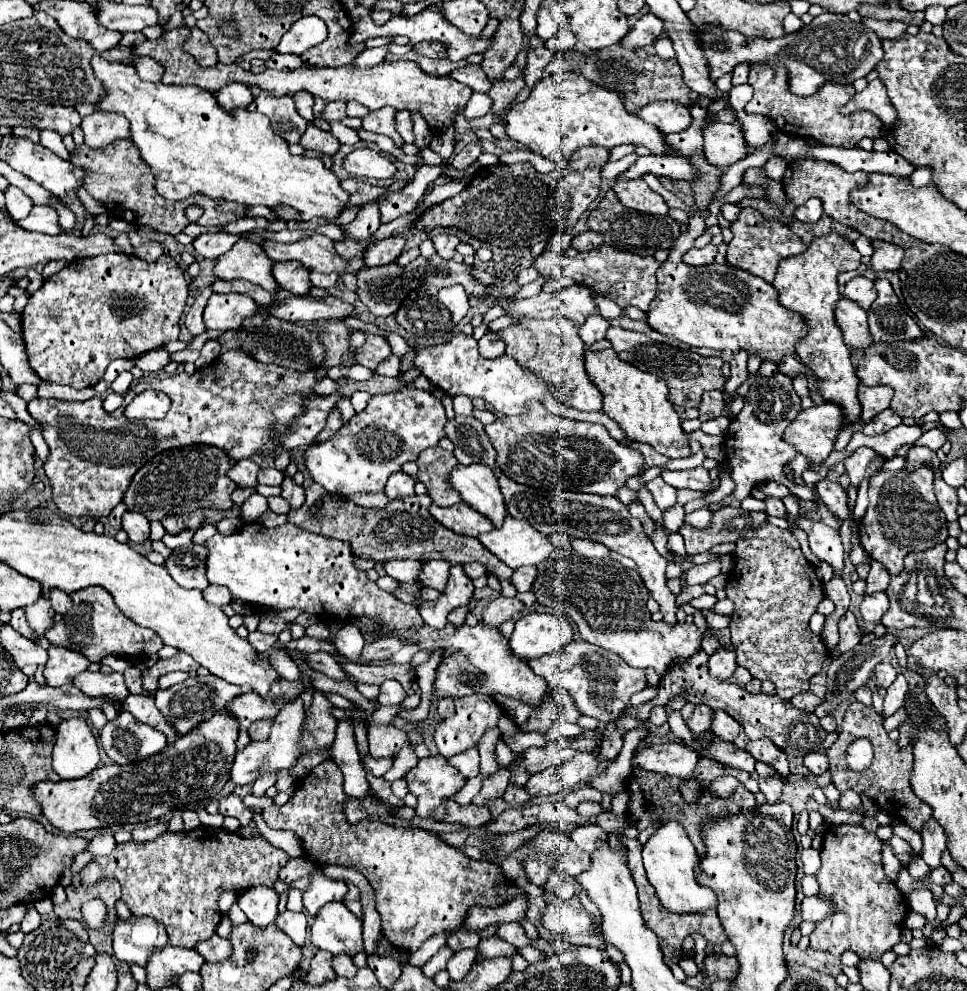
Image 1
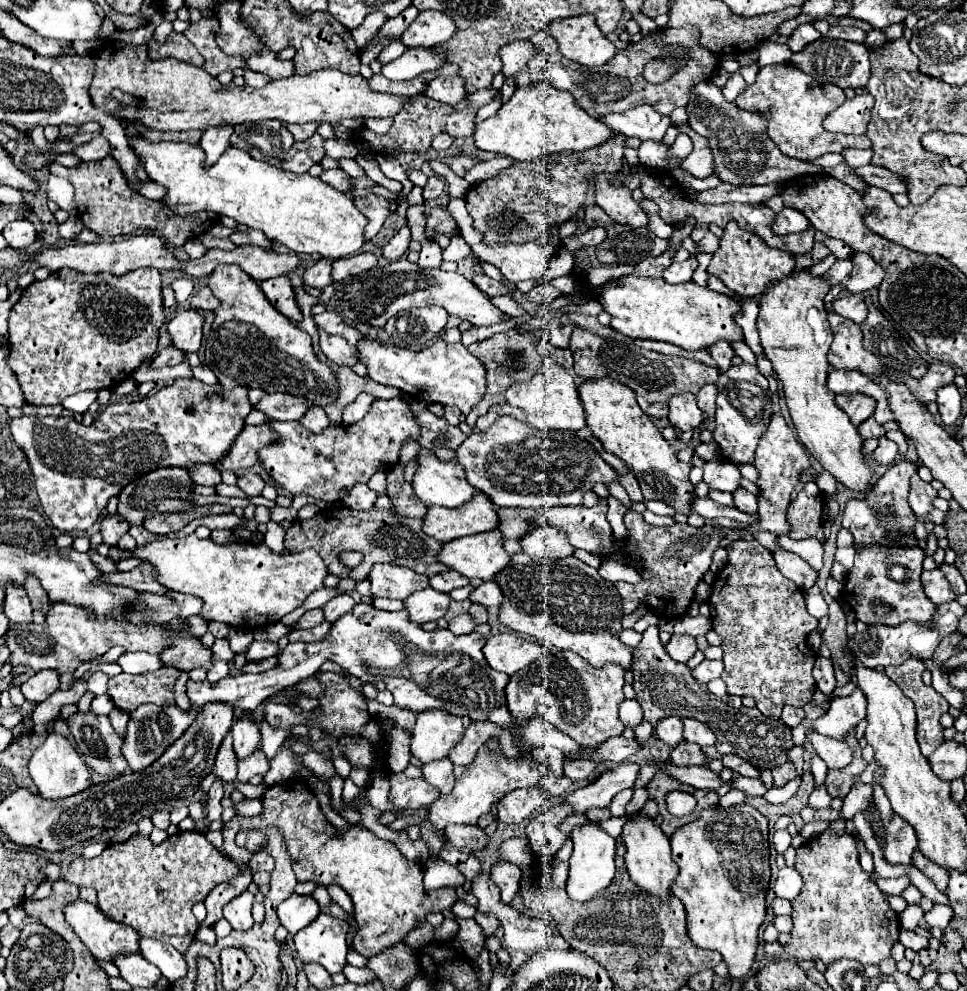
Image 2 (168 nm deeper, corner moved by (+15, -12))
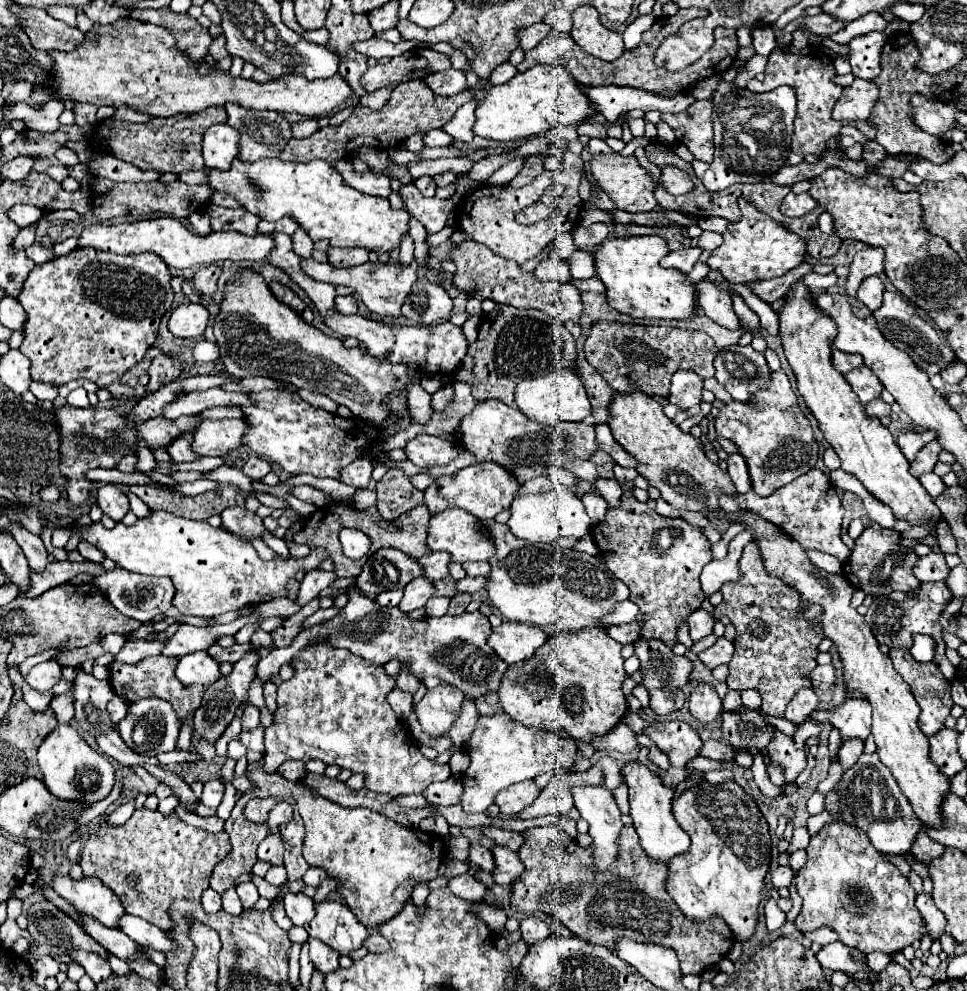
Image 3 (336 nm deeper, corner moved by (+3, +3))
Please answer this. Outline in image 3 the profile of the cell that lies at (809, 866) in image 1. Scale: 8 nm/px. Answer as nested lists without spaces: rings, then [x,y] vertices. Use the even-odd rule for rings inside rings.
[[[779,865],[779,867],[771,873],[771,877],[773,877],[775,889],[779,889],[779,887],[789,887],[789,885],[793,883],[795,871],[793,871],[791,867],[787,867],[787,865]]]

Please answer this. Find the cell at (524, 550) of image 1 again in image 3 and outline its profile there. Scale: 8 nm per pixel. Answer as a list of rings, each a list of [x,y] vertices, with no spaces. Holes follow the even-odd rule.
[[[445,509],[439,515],[433,515],[429,521],[429,537],[427,545],[431,551],[447,551],[451,555],[451,561],[465,563],[465,561],[489,561],[493,557],[495,545],[493,537],[489,535],[489,529],[481,523],[481,519],[473,517],[465,509]]]

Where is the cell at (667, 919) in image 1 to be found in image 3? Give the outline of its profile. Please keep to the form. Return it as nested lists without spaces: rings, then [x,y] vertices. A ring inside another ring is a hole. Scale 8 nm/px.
[[[549,825],[549,827],[535,827],[523,831],[525,841],[519,849],[519,859],[525,865],[525,873],[513,883],[513,895],[511,895],[511,905],[513,909],[531,915],[533,911],[545,911],[555,915],[565,927],[573,931],[573,935],[587,939],[591,943],[603,945],[607,949],[613,949],[617,937],[629,937],[633,941],[649,941],[655,945],[671,947],[679,961],[681,961],[681,971],[683,975],[699,975],[707,967],[713,967],[721,961],[721,957],[727,955],[727,951],[733,945],[733,935],[729,933],[729,927],[723,921],[691,921],[685,919],[685,915],[679,911],[675,901],[667,893],[667,867],[649,861],[645,857],[645,851],[639,845],[639,837],[633,825],[623,827],[621,831],[621,855],[617,861],[605,871],[605,873],[593,873],[589,869],[591,861],[591,847],[581,849],[575,841],[571,843],[571,837],[559,827],[559,825]]]

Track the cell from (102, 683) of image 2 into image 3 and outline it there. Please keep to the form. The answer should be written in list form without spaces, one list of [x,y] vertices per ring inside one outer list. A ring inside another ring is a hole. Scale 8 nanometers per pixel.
[[[137,639],[137,641],[127,641],[125,647],[115,655],[115,663],[137,663],[145,659],[147,655],[157,655],[161,653],[165,643],[159,641],[147,641],[147,639]]]

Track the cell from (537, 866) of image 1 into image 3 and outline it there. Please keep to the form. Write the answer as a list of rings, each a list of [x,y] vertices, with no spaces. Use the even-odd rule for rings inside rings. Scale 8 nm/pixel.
[[[495,845],[493,847],[493,857],[495,857],[495,873],[493,873],[493,879],[497,885],[513,885],[525,871],[525,865],[521,863],[519,855],[511,849],[505,849],[505,847],[499,847]]]

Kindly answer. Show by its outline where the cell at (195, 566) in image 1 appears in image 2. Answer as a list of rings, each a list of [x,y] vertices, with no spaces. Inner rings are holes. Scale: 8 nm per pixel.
[[[139,564],[137,568],[133,568],[129,572],[123,572],[123,574],[119,574],[119,572],[105,574],[97,582],[103,582],[103,584],[121,584],[123,588],[135,588],[137,592],[153,592],[153,594],[167,592],[161,584],[157,584],[153,568],[149,564]]]

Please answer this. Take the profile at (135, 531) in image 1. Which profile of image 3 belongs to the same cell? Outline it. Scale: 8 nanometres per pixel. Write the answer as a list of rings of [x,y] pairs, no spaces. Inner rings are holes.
[[[115,485],[99,487],[97,489],[97,503],[103,509],[103,513],[109,515],[113,521],[121,521],[129,511],[127,495]]]

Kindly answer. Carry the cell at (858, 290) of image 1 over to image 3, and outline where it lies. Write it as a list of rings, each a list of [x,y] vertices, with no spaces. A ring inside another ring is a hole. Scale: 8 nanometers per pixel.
[[[867,277],[861,285],[859,285],[859,291],[857,291],[857,299],[861,303],[865,303],[871,311],[879,309],[881,307],[881,301],[883,301],[883,281],[879,277]]]

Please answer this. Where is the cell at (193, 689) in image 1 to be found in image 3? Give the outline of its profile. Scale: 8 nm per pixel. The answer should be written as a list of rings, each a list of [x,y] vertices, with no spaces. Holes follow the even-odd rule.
[[[147,697],[137,703],[131,703],[125,719],[119,723],[119,733],[123,741],[129,745],[129,749],[141,755],[149,755],[149,757],[177,749],[179,729],[181,729],[181,721],[175,709],[171,707],[171,703],[157,697]]]

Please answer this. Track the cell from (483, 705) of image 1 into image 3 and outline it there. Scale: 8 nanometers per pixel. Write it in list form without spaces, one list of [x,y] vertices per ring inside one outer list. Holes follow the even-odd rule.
[[[437,685],[429,689],[417,703],[415,715],[429,737],[445,737],[457,721],[465,695],[451,685]]]

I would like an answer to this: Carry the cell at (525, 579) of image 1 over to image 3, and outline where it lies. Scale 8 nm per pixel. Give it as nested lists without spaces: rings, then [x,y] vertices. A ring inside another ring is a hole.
[[[465,577],[461,581],[457,581],[457,591],[461,593],[475,593],[475,591],[485,591],[489,583],[489,577]]]

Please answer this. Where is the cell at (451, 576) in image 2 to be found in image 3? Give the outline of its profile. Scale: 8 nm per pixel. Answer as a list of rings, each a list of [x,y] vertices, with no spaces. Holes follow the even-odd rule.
[[[431,553],[427,557],[421,557],[419,561],[425,569],[425,577],[429,577],[433,581],[449,577],[449,563],[451,563],[449,553]]]

